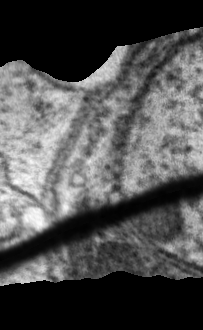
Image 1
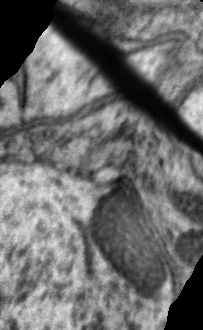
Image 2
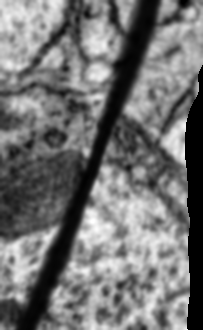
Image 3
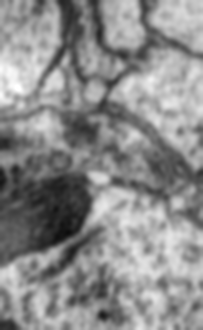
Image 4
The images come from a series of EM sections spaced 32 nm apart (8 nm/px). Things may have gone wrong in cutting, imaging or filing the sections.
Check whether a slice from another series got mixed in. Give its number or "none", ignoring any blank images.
none

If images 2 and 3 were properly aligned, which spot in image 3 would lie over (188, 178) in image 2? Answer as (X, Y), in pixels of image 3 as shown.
(20, 99)

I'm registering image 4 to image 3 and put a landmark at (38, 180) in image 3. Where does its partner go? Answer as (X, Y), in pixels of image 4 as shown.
(38, 202)

